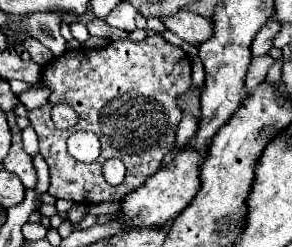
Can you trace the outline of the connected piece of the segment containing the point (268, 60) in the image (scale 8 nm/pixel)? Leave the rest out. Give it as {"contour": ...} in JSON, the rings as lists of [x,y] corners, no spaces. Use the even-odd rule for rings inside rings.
{"contour":[[[267,54],[267,56],[253,58],[251,68],[249,68],[249,72],[247,72],[247,78],[245,78],[245,94],[253,92],[253,90],[257,88],[257,84],[265,80],[267,70],[269,70],[269,66],[271,66],[273,62],[275,62],[275,60],[273,60],[269,54]]]}

